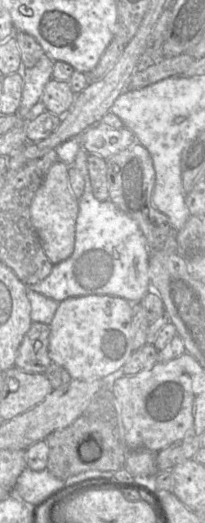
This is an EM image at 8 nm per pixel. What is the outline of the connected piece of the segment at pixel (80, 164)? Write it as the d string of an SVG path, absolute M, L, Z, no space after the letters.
M80 138L67 140L55 151L59 160L68 167L74 166L85 181L84 192L79 199L75 246L68 259L54 265L44 280L27 285L28 290L38 292L57 303L70 297L87 295L111 295L124 298L130 303L140 302L151 290L148 274L150 250L144 235L137 223L112 201L108 199L101 202L94 197L87 167L90 153L80 148Z

